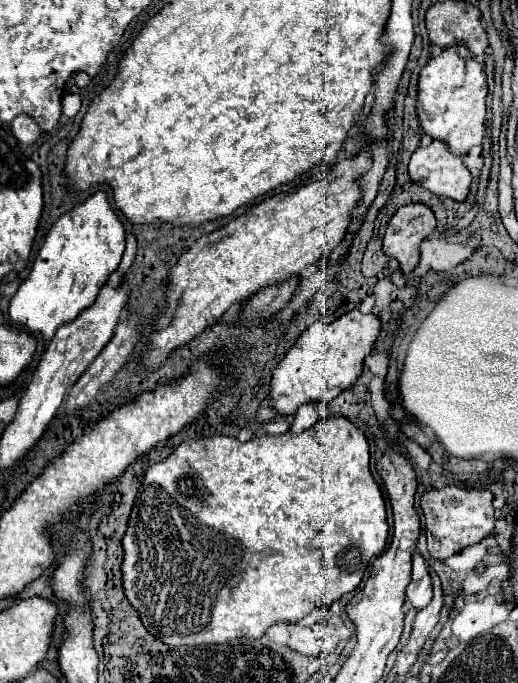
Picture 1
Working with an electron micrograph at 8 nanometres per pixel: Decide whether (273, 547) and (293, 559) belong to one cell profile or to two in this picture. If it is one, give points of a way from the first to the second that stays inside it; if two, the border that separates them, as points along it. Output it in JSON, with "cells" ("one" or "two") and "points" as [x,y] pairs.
{"cells":"one","points":[[293,558]]}

